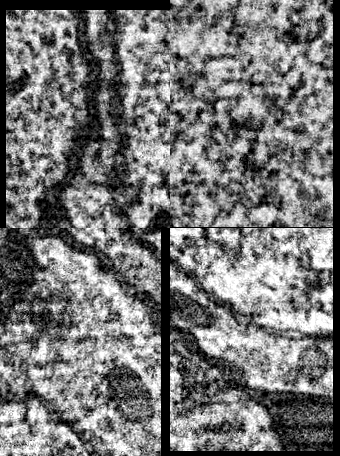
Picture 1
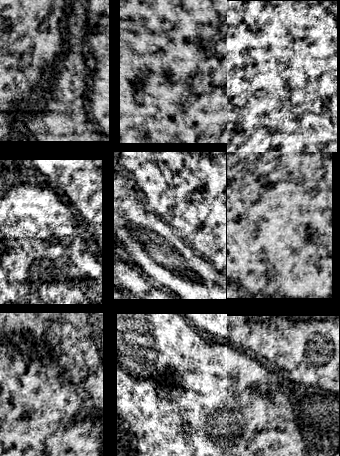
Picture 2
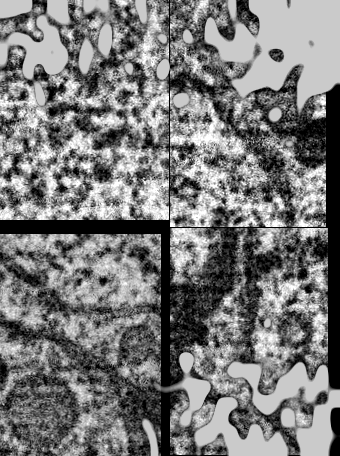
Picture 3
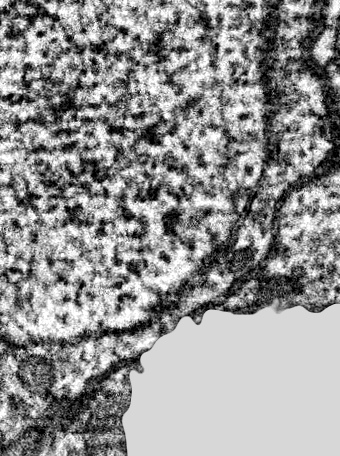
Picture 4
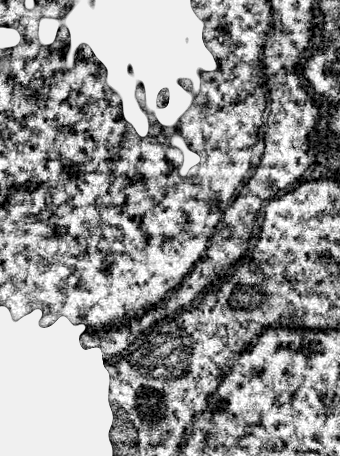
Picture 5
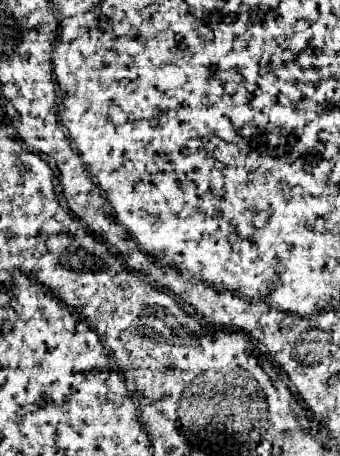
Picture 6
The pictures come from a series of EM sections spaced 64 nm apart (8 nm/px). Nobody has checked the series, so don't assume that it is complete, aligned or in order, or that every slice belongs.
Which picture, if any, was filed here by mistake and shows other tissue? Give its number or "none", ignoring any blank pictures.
none

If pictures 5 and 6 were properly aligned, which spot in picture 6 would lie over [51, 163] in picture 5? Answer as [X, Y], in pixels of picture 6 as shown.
[273, 133]

